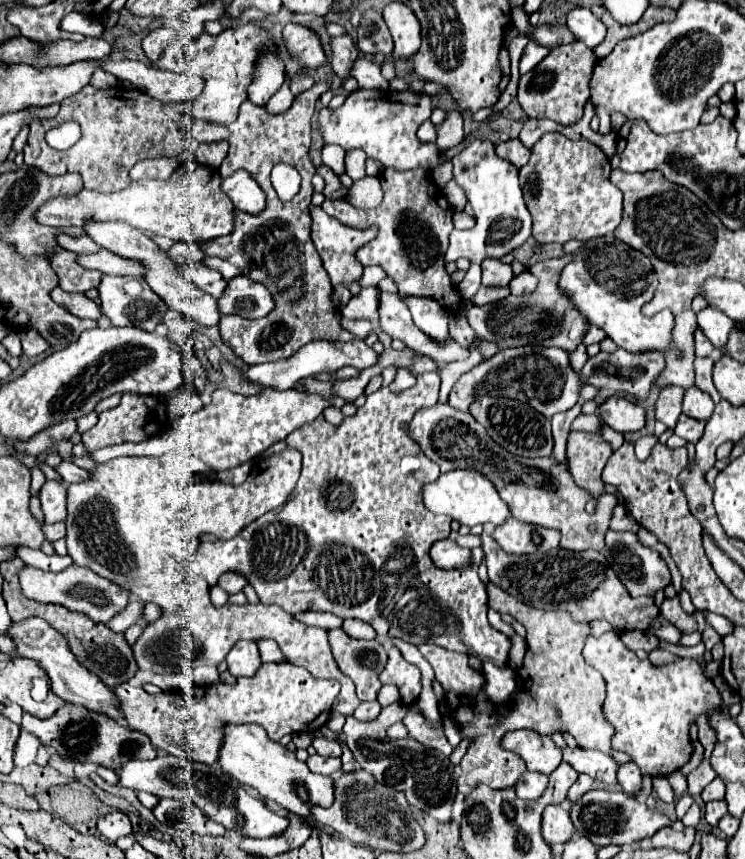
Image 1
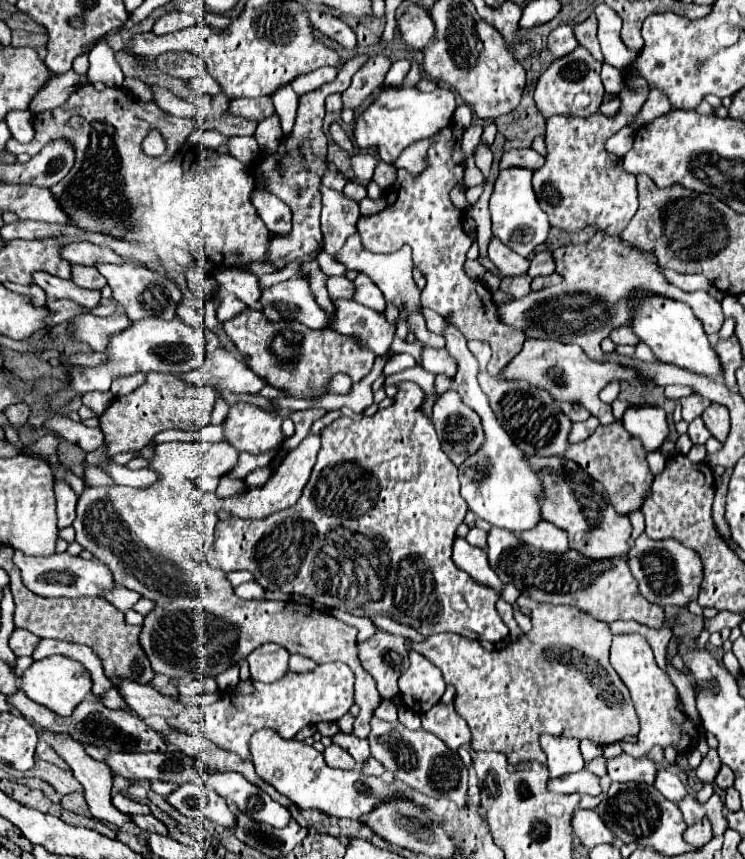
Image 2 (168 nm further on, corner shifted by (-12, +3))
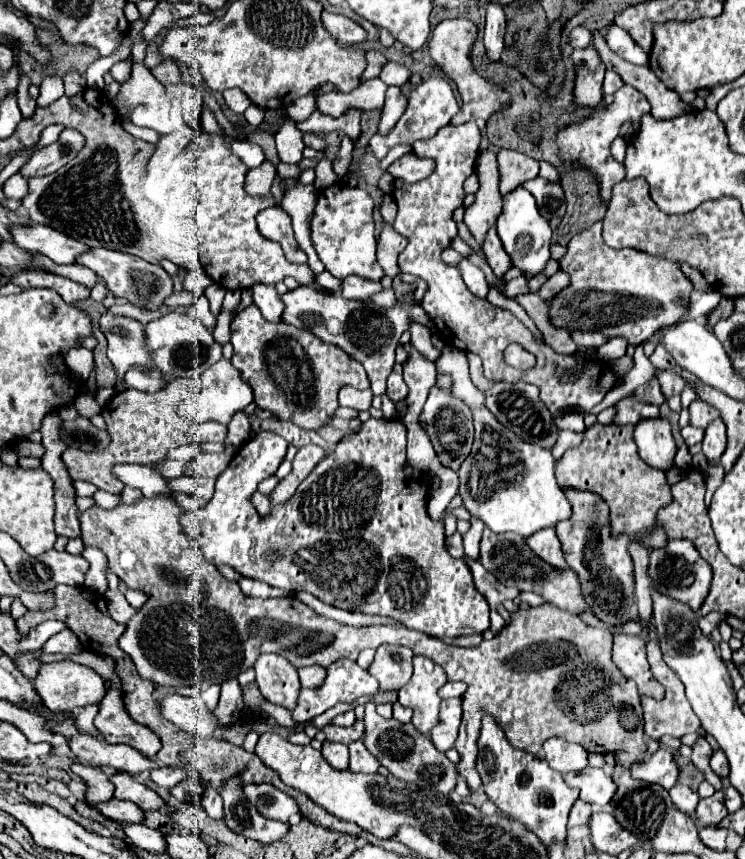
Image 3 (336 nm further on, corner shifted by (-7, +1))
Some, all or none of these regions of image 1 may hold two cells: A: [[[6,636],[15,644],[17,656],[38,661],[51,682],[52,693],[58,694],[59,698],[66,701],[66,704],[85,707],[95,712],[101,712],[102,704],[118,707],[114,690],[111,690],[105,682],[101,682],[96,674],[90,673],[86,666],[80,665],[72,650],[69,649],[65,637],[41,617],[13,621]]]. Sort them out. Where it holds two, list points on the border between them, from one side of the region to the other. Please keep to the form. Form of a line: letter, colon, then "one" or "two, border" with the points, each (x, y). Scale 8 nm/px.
A: one

